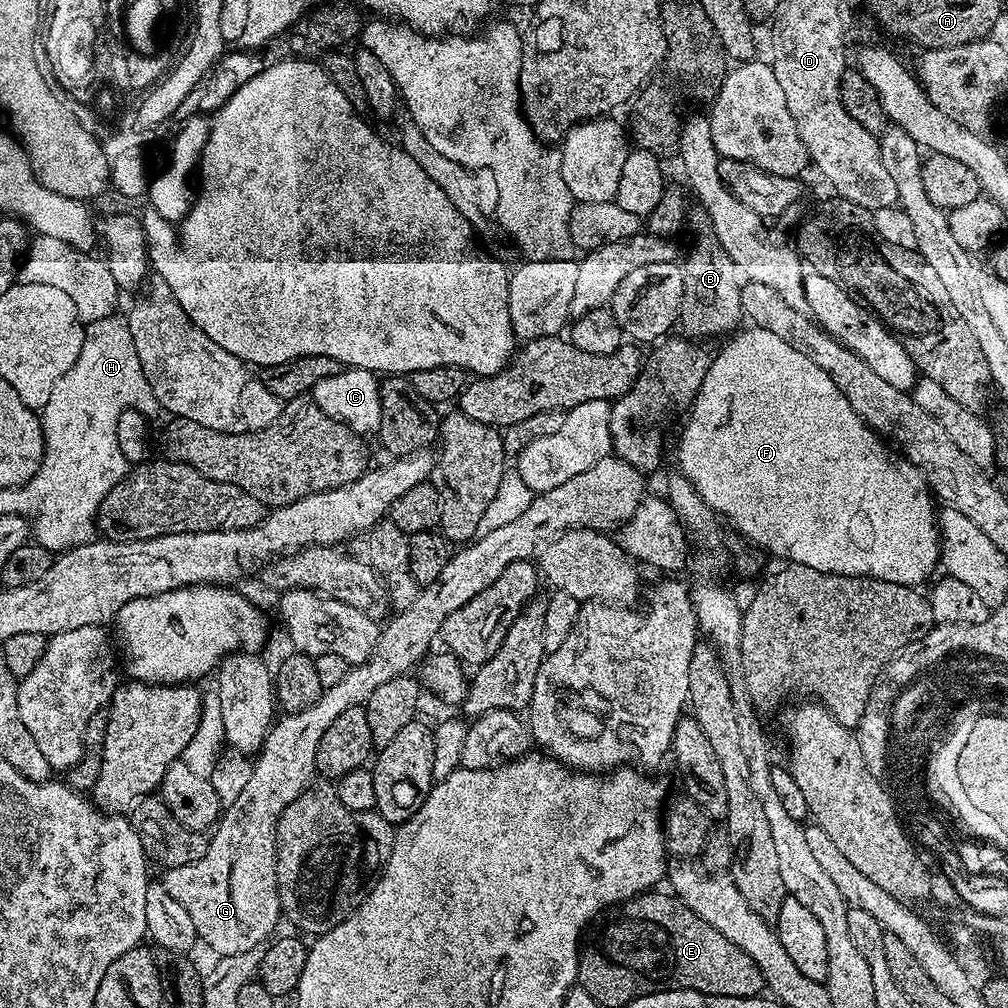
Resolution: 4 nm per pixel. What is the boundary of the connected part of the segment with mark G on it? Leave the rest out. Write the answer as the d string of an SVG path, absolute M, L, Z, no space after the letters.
M610 454L606 458L594 462L594 466L590 466L590 470L582 470L582 474L574 474L574 478L562 482L562 486L554 486L554 490L546 490L533 495L526 510L522 514L518 514L518 518L506 522L506 526L498 526L494 530L490 530L490 534L465 543L461 547L464 548L461 552L453 551L449 555L446 566L442 566L442 574L438 574L438 578L434 578L434 582L423 585L418 598L414 598L414 603L406 606L406 610L396 612L381 627L380 637L374 646L371 658L363 660L361 664L351 665L346 678L342 678L342 682L338 682L334 686L325 688L322 698L318 698L318 702L314 702L314 706L309 706L306 710L281 715L281 720L279 717L273 723L268 730L267 738L264 739L263 746L259 752L255 753L252 760L250 782L246 782L242 794L238 794L238 798L234 798L223 809L222 815L211 833L206 854L202 858L198 858L198 862L190 862L186 866L167 869L162 876L166 894L170 894L170 898L176 899L184 907L186 914L190 914L190 919L194 921L197 937L203 943L205 940L216 951L217 957L242 954L251 948L261 947L273 935L271 932L275 930L276 923L281 923L280 899L276 889L276 823L282 810L286 810L286 806L290 806L290 802L294 802L294 798L298 798L298 794L302 794L305 788L313 783L314 777L317 775L318 742L322 742L322 734L326 734L330 722L334 722L334 718L338 718L338 714L350 710L350 706L367 704L370 694L374 694L374 690L378 690L378 686L390 682L390 678L398 678L411 673L417 664L429 655L430 649L433 647L433 645L431 646L432 640L434 644L439 637L442 622L446 622L446 618L450 618L450 614L454 614L454 610L466 606L466 602L470 602L470 598L482 594L482 590L486 590L486 586L490 586L490 582L494 582L494 578L498 578L498 574L502 574L502 570L506 570L506 566L519 560L532 560L549 540L556 539L560 533L568 531L571 527L593 528L595 532L601 534L608 534L619 529L621 524L631 518L634 510L638 510L641 500L645 499L644 480L646 480L645 473L639 472L619 456Z

